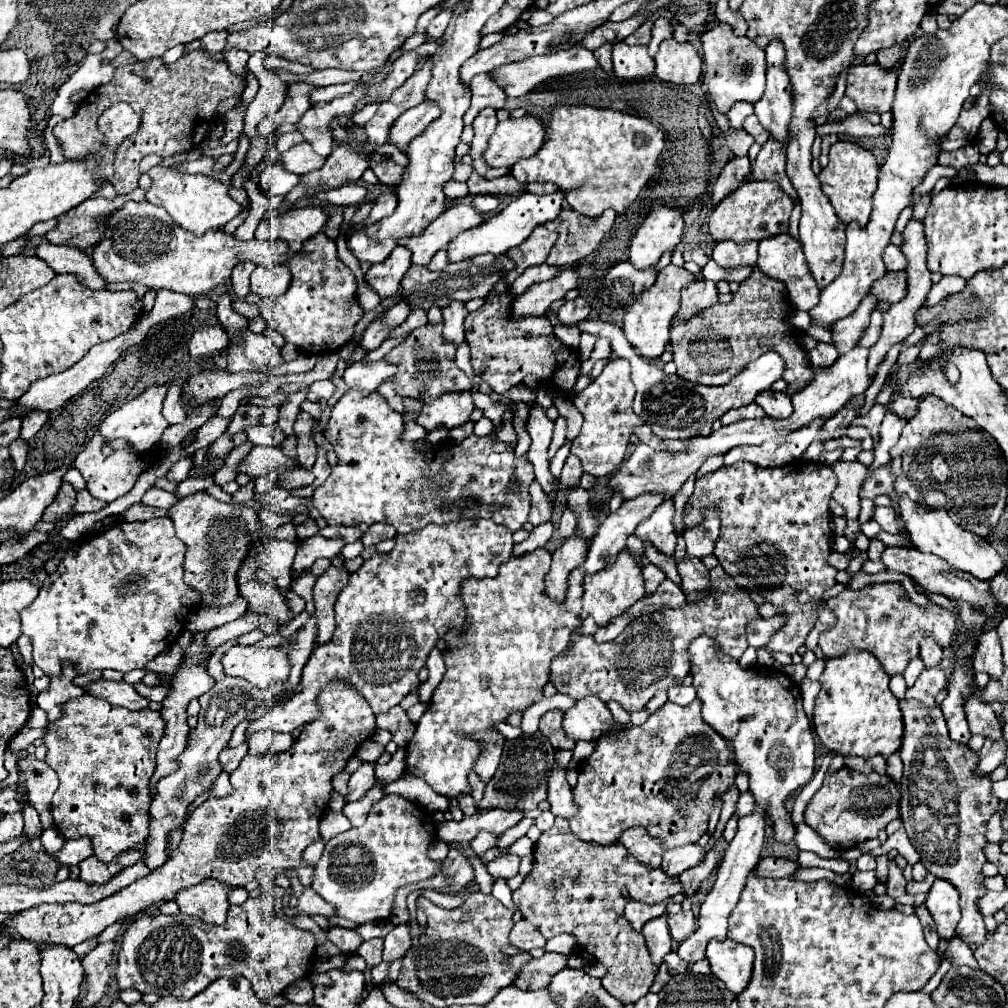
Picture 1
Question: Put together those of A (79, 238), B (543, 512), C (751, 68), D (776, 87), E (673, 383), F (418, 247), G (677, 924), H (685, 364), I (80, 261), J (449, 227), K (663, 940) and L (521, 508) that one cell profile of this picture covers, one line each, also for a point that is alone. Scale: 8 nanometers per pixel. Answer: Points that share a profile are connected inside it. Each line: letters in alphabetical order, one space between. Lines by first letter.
A
B
C
D
E
F J
G
H
I
K
L

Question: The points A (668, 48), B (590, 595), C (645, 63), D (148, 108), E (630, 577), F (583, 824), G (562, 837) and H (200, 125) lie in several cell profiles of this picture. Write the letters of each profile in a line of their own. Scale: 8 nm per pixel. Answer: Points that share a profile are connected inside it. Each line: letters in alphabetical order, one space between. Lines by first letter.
A
B E
C
D H
F
G

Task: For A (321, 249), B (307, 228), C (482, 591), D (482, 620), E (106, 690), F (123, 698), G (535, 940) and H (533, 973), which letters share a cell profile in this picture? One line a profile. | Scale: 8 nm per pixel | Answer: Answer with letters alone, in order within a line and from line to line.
A
B
C D
E F
G
H

